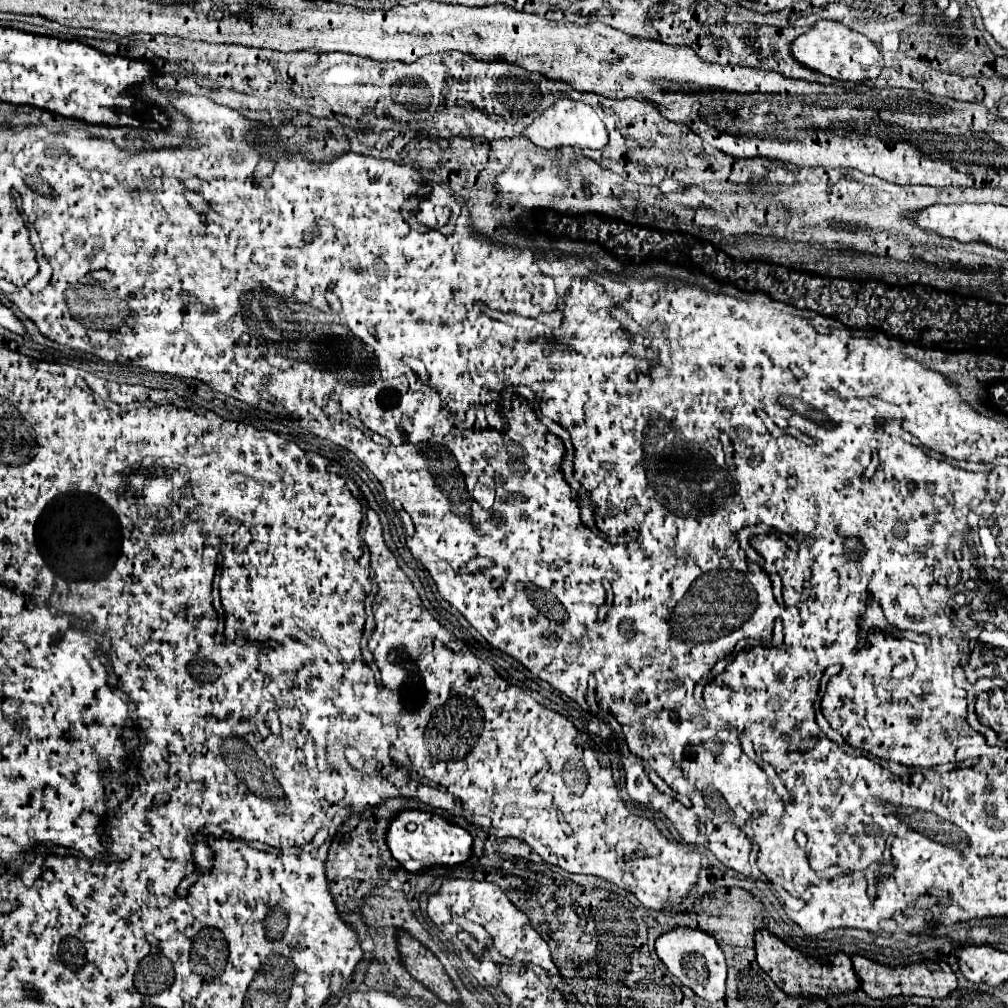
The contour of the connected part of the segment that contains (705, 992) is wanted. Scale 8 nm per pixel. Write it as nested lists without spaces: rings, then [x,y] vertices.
[[[676,927],[670,933],[664,933],[656,939],[656,955],[668,967],[672,975],[676,975],[686,987],[690,987],[698,997],[708,1003],[718,1003],[726,995],[726,961],[724,953],[718,947],[716,939],[700,929]]]

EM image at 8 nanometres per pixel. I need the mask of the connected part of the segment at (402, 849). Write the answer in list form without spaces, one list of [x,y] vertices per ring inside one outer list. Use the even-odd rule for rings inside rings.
[[[402,811],[394,817],[388,829],[388,847],[392,851],[392,857],[410,873],[424,873],[434,867],[454,867],[462,865],[472,855],[472,843],[468,831],[464,831],[458,825],[448,823],[440,815],[422,813],[422,811]]]

